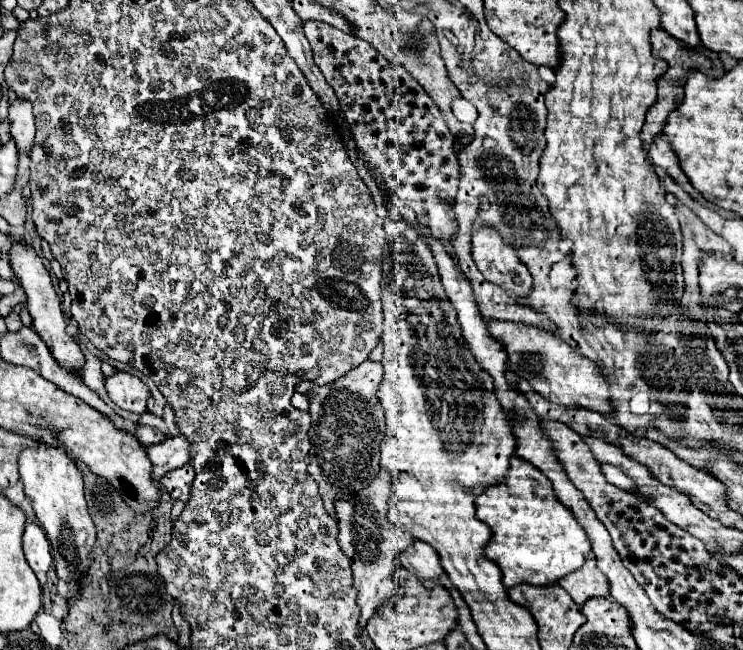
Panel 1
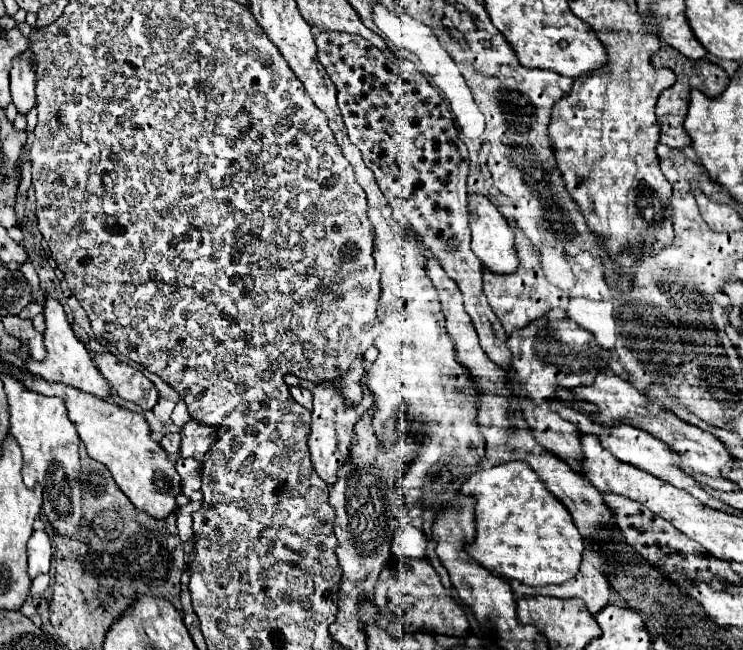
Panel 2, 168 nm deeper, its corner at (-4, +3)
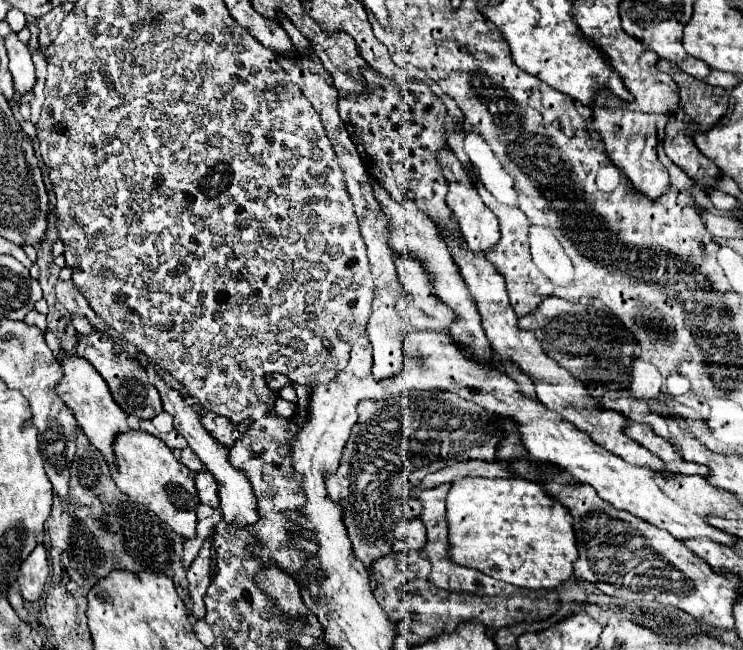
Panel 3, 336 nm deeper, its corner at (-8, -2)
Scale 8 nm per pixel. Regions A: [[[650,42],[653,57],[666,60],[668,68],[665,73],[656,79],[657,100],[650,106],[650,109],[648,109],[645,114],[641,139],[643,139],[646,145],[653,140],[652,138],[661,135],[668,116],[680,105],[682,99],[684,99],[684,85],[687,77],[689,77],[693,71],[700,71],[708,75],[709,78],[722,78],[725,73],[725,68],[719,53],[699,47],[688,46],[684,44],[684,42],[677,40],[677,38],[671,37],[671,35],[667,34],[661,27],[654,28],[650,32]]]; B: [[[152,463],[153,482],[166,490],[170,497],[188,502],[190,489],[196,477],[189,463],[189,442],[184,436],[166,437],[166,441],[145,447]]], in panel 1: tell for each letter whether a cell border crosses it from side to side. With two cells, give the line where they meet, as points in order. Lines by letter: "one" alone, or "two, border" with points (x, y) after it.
A: one
B: two, border (188, 463), (170, 469), (157, 483)

